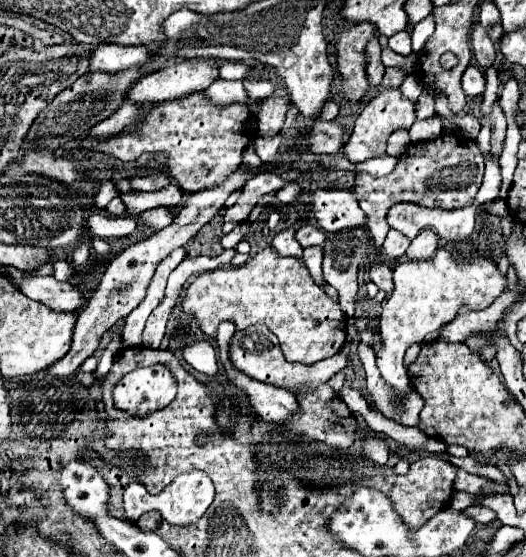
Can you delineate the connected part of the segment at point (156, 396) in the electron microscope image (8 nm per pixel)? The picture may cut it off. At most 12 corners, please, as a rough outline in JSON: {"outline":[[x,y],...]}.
{"outline":[[163,365],[127,373],[113,403],[131,417],[167,407],[177,395]]}

